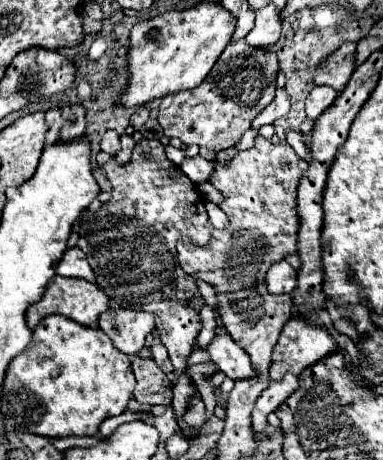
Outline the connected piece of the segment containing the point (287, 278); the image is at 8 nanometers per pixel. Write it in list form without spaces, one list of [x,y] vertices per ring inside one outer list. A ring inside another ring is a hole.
[[[285,260],[269,266],[269,274],[265,276],[265,288],[269,294],[291,294],[297,286],[297,270],[289,266]]]

